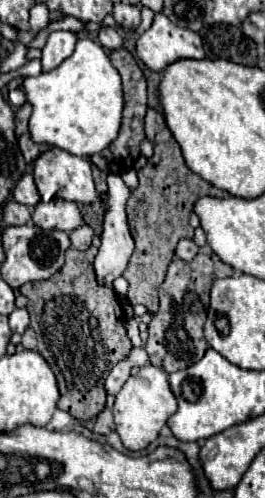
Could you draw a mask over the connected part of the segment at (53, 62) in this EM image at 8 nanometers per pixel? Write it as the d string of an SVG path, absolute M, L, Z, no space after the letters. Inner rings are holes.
M51 32L41 56L43 72L57 68L69 54L73 54L75 42L77 42L75 32Z

